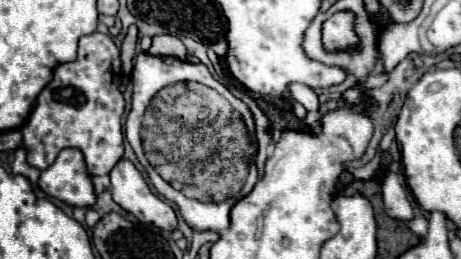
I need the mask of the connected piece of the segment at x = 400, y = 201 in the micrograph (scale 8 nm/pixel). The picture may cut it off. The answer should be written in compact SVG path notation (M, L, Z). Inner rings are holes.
M386 173L382 181L382 201L386 213L396 219L396 221L412 221L414 219L414 209L408 201L408 189L400 185L396 173Z

